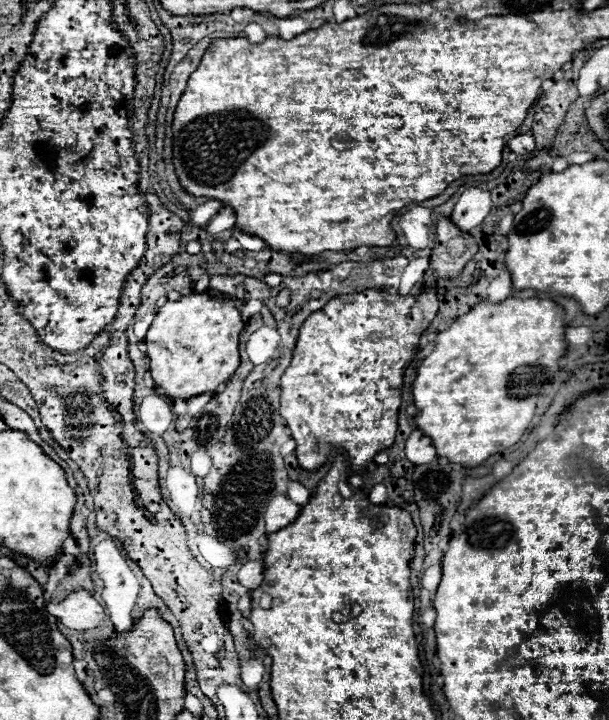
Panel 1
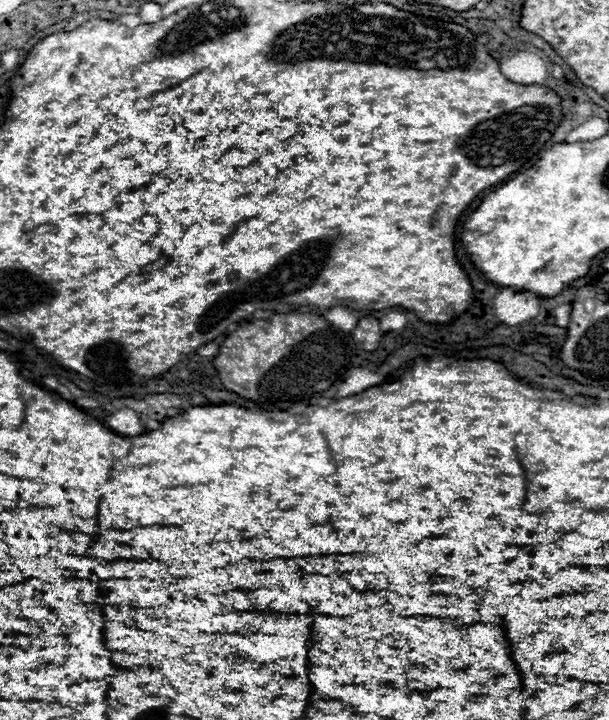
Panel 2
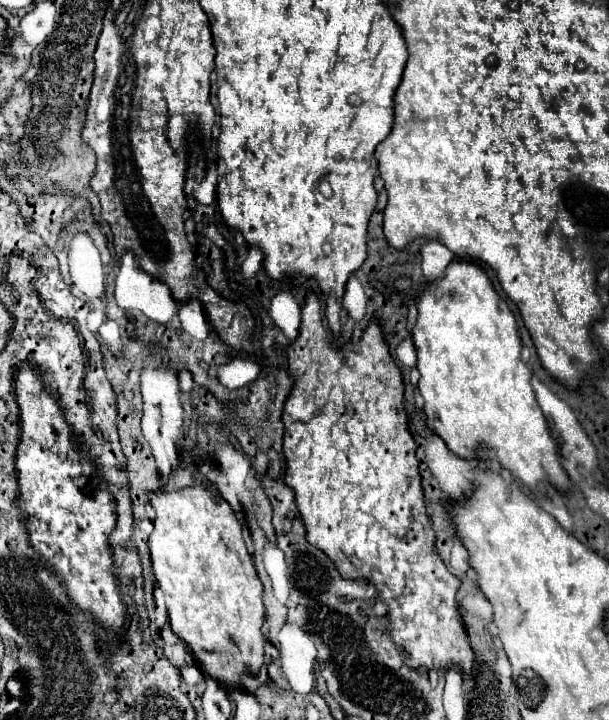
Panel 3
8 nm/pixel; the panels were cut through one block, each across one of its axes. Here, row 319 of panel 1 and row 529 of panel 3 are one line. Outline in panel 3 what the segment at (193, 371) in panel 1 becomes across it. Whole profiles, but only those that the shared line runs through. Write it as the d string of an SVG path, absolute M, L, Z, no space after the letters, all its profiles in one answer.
M180 466L178 472L172 472L164 484L164 490L162 492L156 492L150 496L150 504L156 512L156 520L154 520L154 532L150 534L148 538L148 548L150 548L150 556L152 556L152 568L154 568L154 576L164 592L164 598L166 598L166 606L168 606L168 616L170 616L170 626L172 626L172 632L184 640L192 652L192 656L196 658L196 662L200 664L200 668L204 670L206 676L210 676L212 680L216 680L218 684L222 684L224 688L238 688L242 690L242 676L244 674L250 674L250 676L256 676L260 672L260 668L264 666L266 658L264 658L264 634L262 634L262 626L264 626L264 604L262 604L262 582L258 580L256 576L256 568L254 568L254 562L252 562L252 556L250 552L246 550L246 544L244 544L244 538L242 538L242 526L234 514L234 510L230 508L230 504L220 496L220 492L212 486L212 484L206 484L206 482L200 482L196 476L194 476L194 470L186 468L186 466Z

